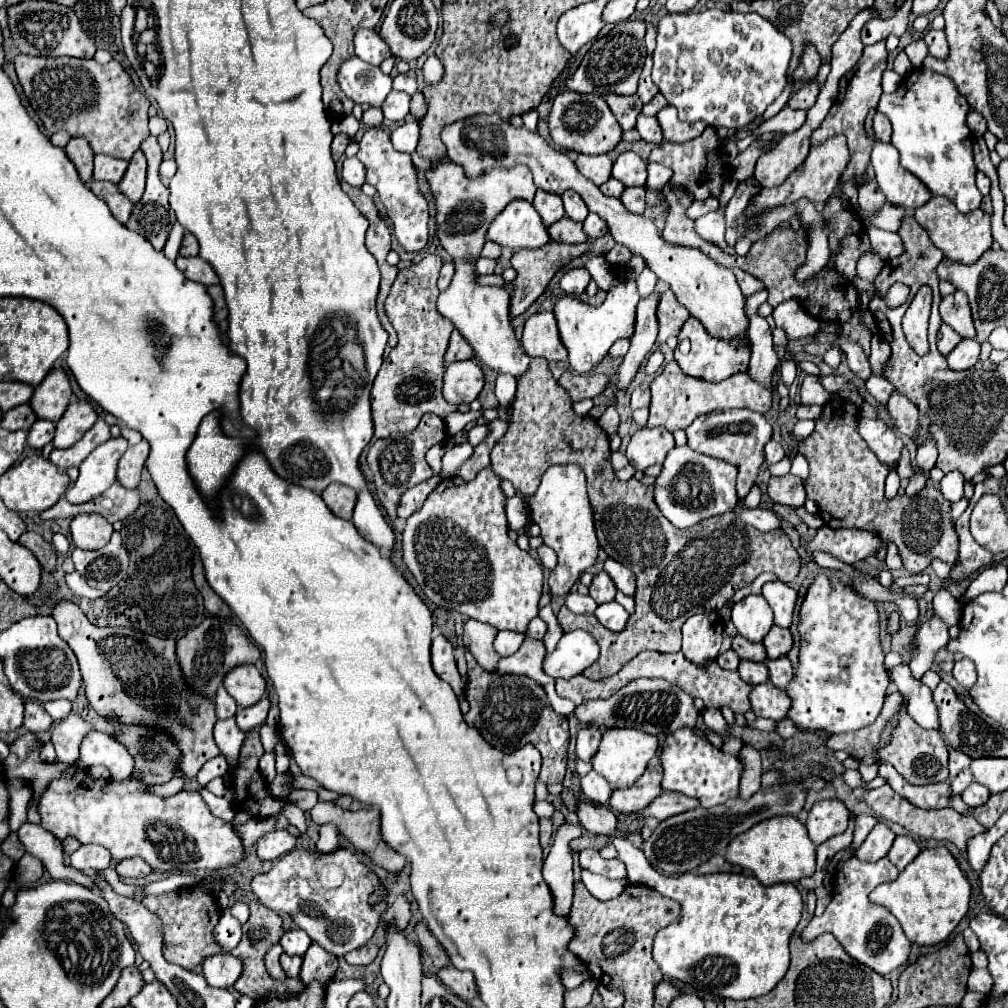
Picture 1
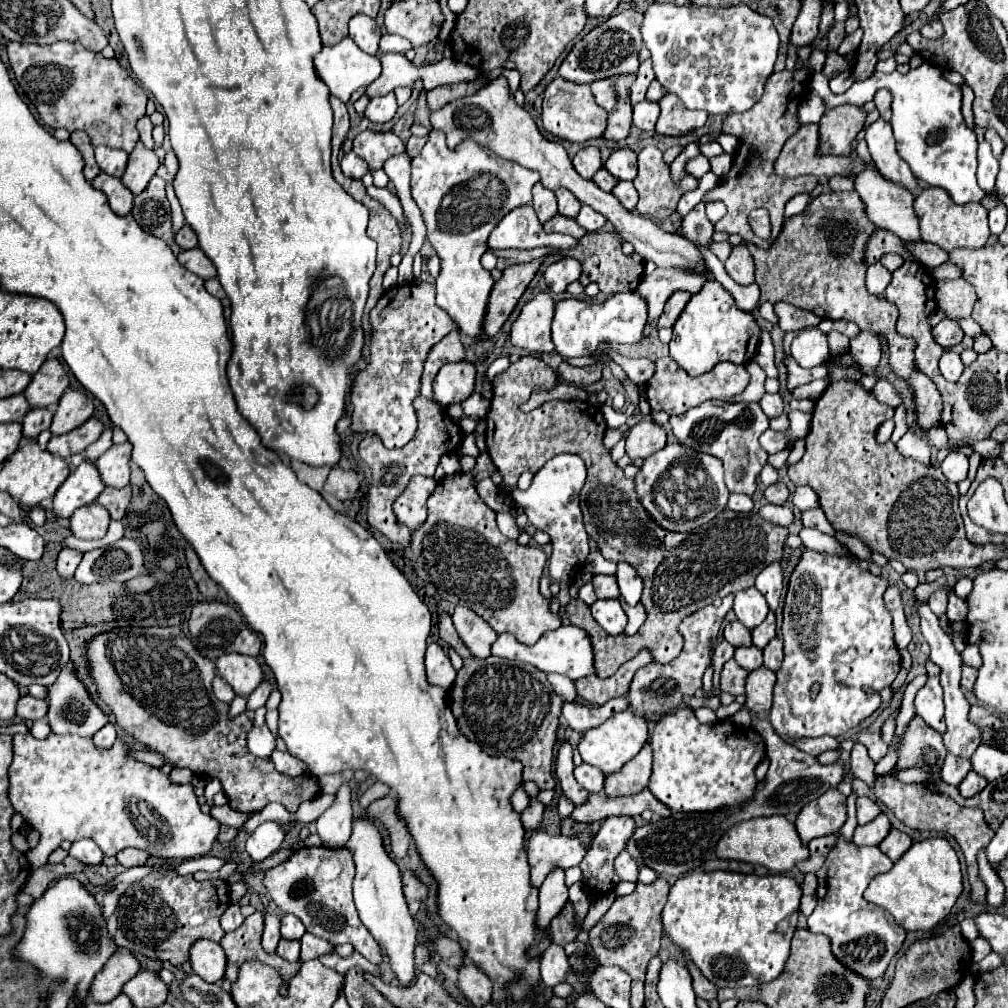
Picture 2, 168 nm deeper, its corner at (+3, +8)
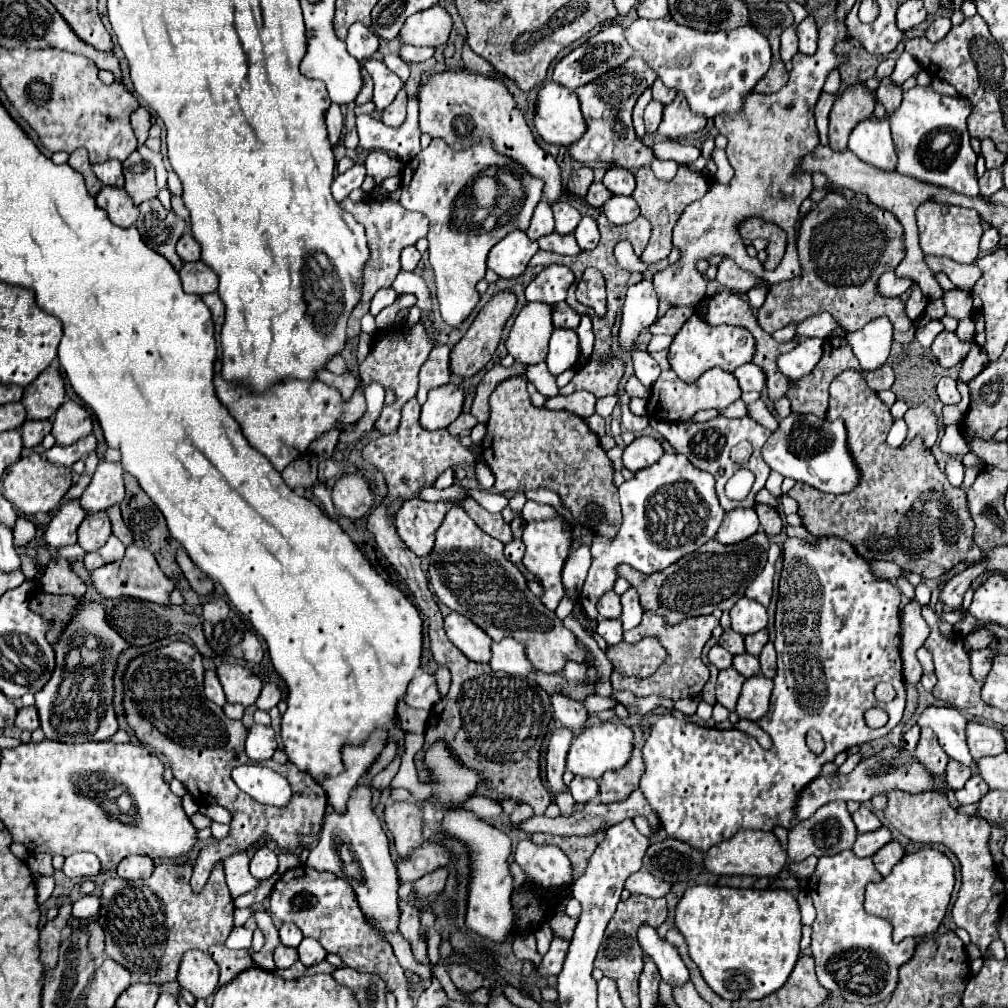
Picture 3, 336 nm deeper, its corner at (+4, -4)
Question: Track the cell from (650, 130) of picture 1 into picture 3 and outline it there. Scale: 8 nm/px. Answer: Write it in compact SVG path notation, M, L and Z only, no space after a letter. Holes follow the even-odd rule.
M652 100L652 102L646 106L644 122L646 122L646 130L648 130L648 134L656 132L658 124L660 124L660 120L662 120L662 108L664 108L664 106L662 106L660 102L656 102L656 100Z

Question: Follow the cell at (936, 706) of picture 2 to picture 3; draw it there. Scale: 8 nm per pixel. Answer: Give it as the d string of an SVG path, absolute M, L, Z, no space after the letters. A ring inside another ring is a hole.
M930 706L922 712L918 726L932 728L940 740L940 746L950 758L970 768L976 766L976 760L972 758L966 746L966 718L962 716L962 712L954 708L946 708L946 706L940 706L940 708Z

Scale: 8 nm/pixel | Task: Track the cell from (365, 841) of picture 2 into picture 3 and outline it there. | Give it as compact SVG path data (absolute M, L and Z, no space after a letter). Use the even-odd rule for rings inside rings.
M356 784L352 788L344 814L332 810L324 818L320 840L310 850L306 864L318 870L334 872L338 878L346 880L356 892L362 912L374 918L380 926L380 930L376 930L378 934L398 932L398 872L388 852L388 838L382 822L372 808L370 784Z

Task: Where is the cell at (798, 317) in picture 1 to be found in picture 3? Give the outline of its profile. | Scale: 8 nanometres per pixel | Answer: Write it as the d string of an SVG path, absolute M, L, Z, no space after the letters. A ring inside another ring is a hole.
M828 312L816 314L812 318L808 318L806 322L798 324L798 338L826 338L828 334L832 334L838 328L838 322L834 318L830 318Z

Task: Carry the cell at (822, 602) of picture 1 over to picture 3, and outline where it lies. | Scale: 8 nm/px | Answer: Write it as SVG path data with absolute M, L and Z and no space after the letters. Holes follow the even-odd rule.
M816 536L814 542L808 542L808 540L800 540L800 538L788 538L782 546L782 574L780 574L780 586L778 586L778 602L776 602L776 652L778 652L778 672L774 676L774 690L772 690L772 698L770 698L770 710L766 716L762 716L762 720L758 720L756 724L766 732L770 734L772 738L772 748L770 750L764 750L760 748L760 744L756 742L756 738L744 738L744 732L738 732L736 728L732 730L718 730L718 728L700 728L700 726L694 726L694 724L688 724L684 720L678 720L674 718L672 714L662 714L656 718L656 722L652 724L652 732L650 732L650 738L646 740L644 748L642 748L642 758L644 758L644 764L646 764L646 770L642 774L642 780L640 780L640 790L642 794L646 796L646 800L650 802L652 810L658 814L660 822L662 822L662 828L666 830L666 834L670 838L676 838L680 842L686 842L690 844L694 850L700 850L700 852L706 852L710 846L730 838L738 828L752 828L752 830L774 830L776 826L782 826L786 830L790 830L794 826L794 806L798 802L798 796L800 792L814 780L822 774L822 766L826 762L834 762L836 754L856 746L856 744L864 744L864 742L870 742L870 740L876 740L876 738L882 738L886 736L902 718L902 712L904 712L904 704L906 704L906 690L904 690L904 678L902 678L902 660L900 660L900 590L890 582L890 580L880 580L874 576L874 572L870 570L870 564L858 556L854 552L854 548L850 548L850 544L846 544L844 540L838 540L838 536ZM880 682L890 682L896 690L896 698L892 702L878 702L876 696L874 696L874 688L880 684ZM872 706L882 706L890 720L884 728L878 728L878 730L872 730L866 726L864 722L864 712ZM814 728L822 734L824 738L824 744L826 744L826 750L816 756L814 752L808 750L806 746L806 732Z

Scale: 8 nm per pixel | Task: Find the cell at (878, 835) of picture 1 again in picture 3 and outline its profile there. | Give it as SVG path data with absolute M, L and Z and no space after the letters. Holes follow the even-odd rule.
M882 826L882 828L878 828L878 830L874 830L874 832L858 834L852 852L854 852L856 856L860 856L860 858L872 856L872 854L876 854L884 844L888 844L890 840L892 840L890 830L888 830L886 826Z

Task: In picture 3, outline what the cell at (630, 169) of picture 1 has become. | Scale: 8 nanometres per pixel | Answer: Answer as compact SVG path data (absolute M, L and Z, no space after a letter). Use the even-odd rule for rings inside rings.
M610 168L604 174L604 186L612 194L632 196L632 192L634 192L634 176L632 176L632 172L628 172L624 168Z

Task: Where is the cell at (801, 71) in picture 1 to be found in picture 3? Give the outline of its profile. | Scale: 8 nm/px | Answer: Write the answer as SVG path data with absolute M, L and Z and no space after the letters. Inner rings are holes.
M812 16L804 18L798 26L796 26L796 34L798 34L798 52L812 56L816 52L816 42L818 42L818 28Z

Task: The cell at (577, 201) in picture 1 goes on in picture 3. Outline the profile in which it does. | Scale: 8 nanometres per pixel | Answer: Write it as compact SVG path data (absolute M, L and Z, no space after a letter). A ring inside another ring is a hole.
M556 202L552 204L552 212L554 212L554 220L556 220L556 232L558 234L572 234L574 228L580 222L580 212L568 204L568 202Z

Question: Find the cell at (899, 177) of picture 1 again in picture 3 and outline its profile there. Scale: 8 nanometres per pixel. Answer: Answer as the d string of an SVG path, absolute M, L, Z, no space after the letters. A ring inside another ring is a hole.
M862 120L850 134L848 148L864 162L882 170L894 170L896 152L890 136L888 120Z

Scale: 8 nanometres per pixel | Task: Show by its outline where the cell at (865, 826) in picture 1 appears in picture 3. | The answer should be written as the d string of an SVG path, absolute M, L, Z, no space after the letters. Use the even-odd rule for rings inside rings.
M860 806L860 808L852 814L852 818L854 818L854 824L856 824L856 828L858 828L860 834L862 834L862 832L878 830L878 828L882 826L882 822L878 820L878 816L876 816L870 808L866 808L866 806Z

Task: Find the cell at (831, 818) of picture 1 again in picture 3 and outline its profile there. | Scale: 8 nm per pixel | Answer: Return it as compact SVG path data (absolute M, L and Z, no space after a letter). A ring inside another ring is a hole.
M838 800L838 802L830 802L830 804L822 806L812 818L798 822L788 832L786 852L788 852L790 862L800 862L800 860L804 860L808 856L816 856L816 858L834 856L834 854L840 854L844 850L850 850L854 846L854 842L856 842L856 836L858 836L858 832L854 828L850 812L846 810L846 802Z

